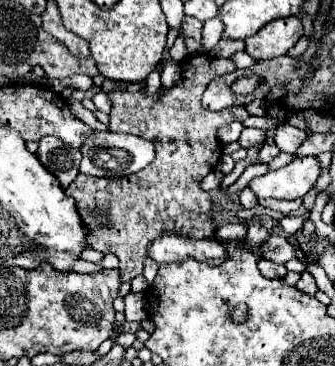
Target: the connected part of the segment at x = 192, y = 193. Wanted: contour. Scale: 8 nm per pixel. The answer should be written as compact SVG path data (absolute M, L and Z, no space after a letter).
M191 54L181 62L181 80L171 88L161 86L155 94L147 94L145 88L137 92L107 92L113 102L109 112L111 132L127 132L153 142L155 160L149 168L119 180L79 174L65 192L75 198L83 224L91 232L89 246L103 254L117 254L123 282L141 274L153 232L185 232L193 238L213 236L217 228L213 220L213 200L209 192L201 188L201 180L215 168L215 162L223 154L217 128L235 120L243 122L249 118L249 112L245 106L233 106L221 112L205 110L201 106L201 94L209 80L233 70L237 70L237 66L231 58Z

